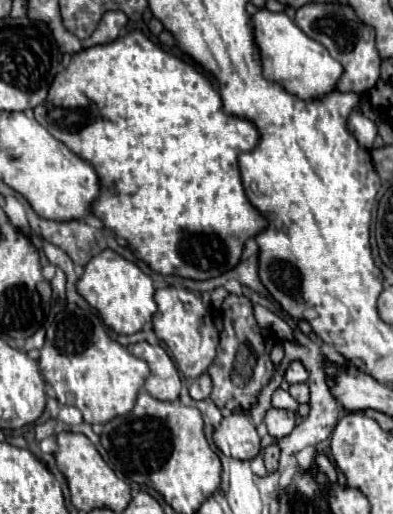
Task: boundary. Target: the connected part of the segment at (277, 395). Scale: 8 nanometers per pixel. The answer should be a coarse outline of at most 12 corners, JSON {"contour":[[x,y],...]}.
{"contour":[[283,389],[273,393],[273,407],[297,411],[299,403]]}

